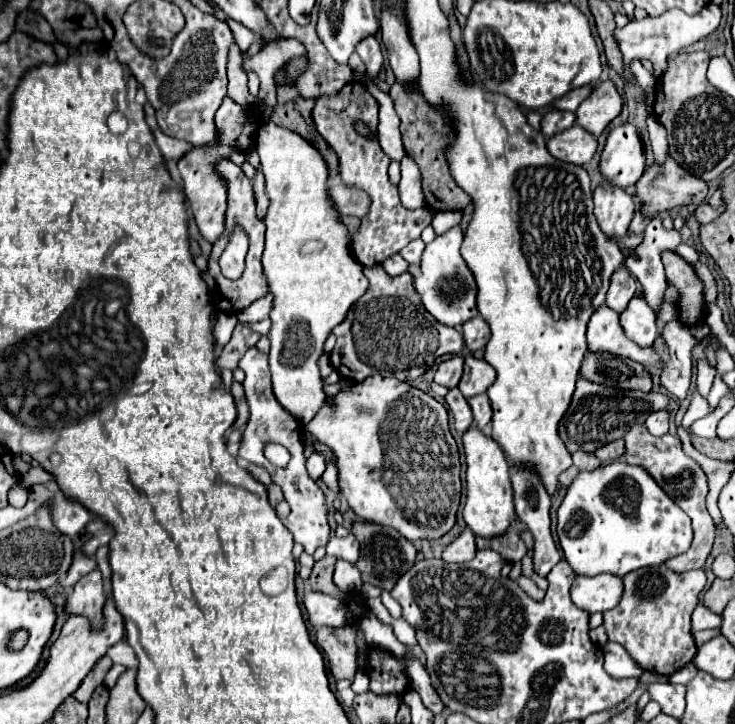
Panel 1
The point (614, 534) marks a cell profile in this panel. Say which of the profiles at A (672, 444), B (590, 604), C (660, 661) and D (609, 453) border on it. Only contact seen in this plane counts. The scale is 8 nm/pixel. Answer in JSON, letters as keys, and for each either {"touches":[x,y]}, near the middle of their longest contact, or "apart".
{"A":{"touches":[673,502]},"B":{"touches":[600,574]},"C":{"touches":[642,568]},"D":{"touches":[610,461]}}

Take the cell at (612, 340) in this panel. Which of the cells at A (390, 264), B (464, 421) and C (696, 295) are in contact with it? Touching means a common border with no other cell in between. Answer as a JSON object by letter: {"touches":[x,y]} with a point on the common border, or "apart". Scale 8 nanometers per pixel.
{"A":"apart","B":"apart","C":"apart"}

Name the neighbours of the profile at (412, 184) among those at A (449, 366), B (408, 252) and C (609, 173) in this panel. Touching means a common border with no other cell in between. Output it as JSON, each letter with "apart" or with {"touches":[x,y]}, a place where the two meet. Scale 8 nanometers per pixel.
{"A":"apart","B":"apart","C":"apart"}

